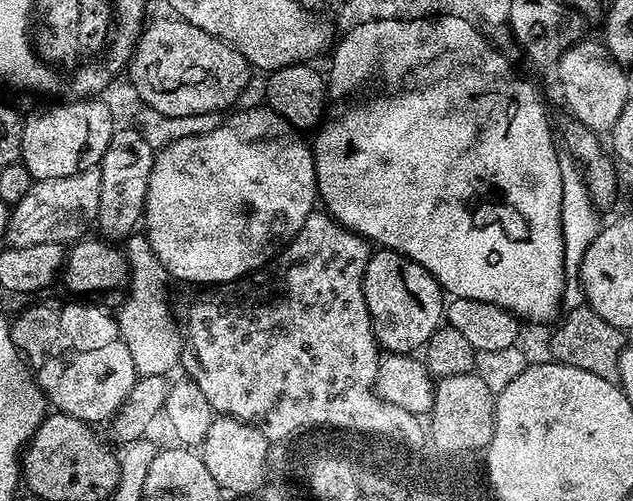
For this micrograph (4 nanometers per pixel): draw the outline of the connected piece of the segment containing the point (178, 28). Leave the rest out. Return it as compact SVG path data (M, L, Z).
M177 17L158 19L145 24L138 44L134 46L134 56L128 64L128 76L134 91L146 102L151 111L164 113L168 117L192 117L209 111L225 112L225 107L233 108L238 98L246 91L250 83L252 68L250 62L232 45L212 37L212 33L204 33L204 29L196 29L188 21Z

